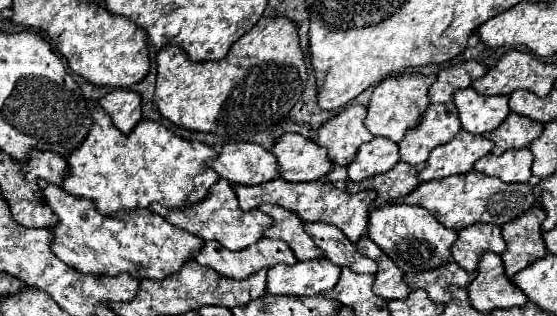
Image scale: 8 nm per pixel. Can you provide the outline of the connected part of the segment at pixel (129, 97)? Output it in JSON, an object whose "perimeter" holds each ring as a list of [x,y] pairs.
{"perimeter":[[[115,89],[107,93],[99,105],[121,133],[131,133],[131,129],[141,121],[141,97],[135,91]]]}

